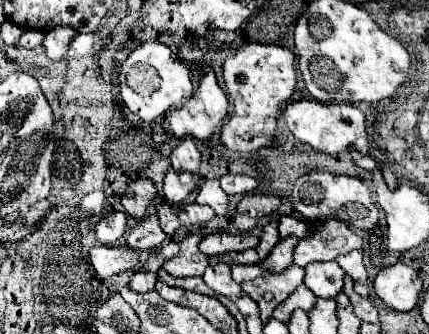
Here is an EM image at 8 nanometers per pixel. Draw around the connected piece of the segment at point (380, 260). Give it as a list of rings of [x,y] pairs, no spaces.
[[[380,217],[378,225],[366,233],[364,237],[364,265],[368,269],[368,281],[370,285],[374,283],[374,275],[382,271],[382,267],[388,267],[390,263],[398,261],[396,253],[386,251],[386,219]]]

